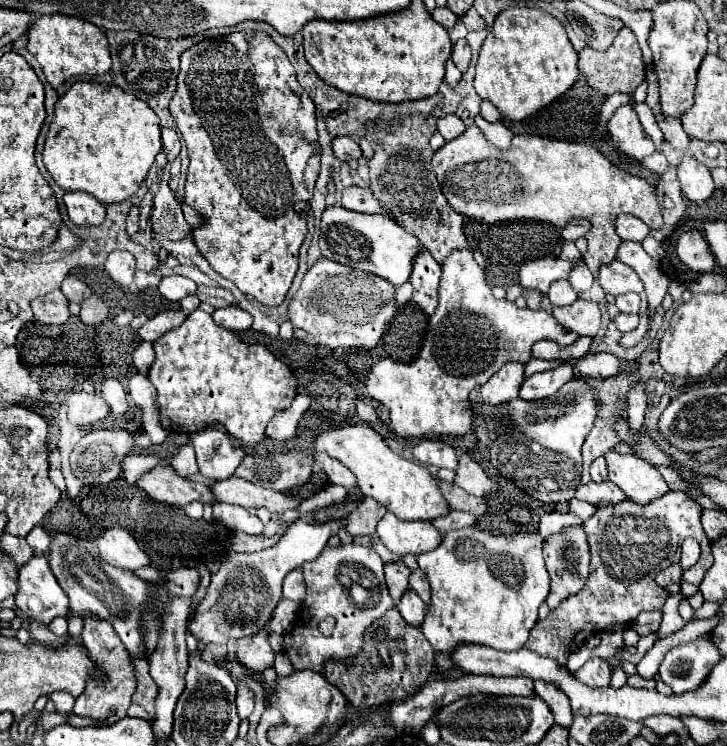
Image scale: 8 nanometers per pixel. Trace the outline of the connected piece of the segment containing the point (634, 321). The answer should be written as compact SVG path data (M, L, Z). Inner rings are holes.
M618 314L614 318L614 322L616 322L620 332L630 332L630 330L634 330L638 326L638 318L640 318L638 314Z

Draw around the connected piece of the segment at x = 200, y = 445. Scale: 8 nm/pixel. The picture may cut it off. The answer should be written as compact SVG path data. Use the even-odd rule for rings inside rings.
M214 428L192 434L192 446L200 472L210 480L230 478L244 458L244 450L236 446L228 434Z

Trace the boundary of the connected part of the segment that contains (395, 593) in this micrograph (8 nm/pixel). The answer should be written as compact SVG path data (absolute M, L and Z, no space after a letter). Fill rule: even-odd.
M392 562L392 564L386 564L384 566L384 574L386 574L388 592L390 592L392 600L398 602L402 598L402 594L408 590L410 570L402 562Z

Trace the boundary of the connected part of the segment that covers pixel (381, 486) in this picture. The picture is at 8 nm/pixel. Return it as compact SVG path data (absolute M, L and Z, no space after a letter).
M352 424L322 432L314 440L314 450L326 452L328 456L340 460L354 472L358 488L364 496L372 496L402 520L434 520L442 514L448 514L450 510L426 466L418 466L416 462L394 454L384 444L382 436L368 424Z

